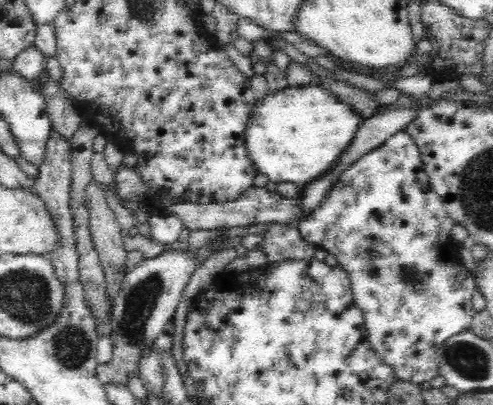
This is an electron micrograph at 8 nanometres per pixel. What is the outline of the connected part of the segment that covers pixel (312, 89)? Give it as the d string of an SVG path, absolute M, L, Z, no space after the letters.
M310 82L300 87L287 86L270 92L260 104L255 105L250 113L245 145L258 173L264 174L272 182L289 182L299 188L305 188L306 185L313 184L320 177L333 172L333 168L341 160L341 154L348 150L356 137L362 120L364 118L361 114L356 114L350 105L338 100L321 82Z

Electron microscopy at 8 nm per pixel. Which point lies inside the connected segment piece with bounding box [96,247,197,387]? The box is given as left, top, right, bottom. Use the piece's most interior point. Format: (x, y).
(148, 298)

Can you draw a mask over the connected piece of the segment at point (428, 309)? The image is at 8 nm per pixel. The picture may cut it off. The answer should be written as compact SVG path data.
M405 131L360 155L342 170L318 206L297 224L306 242L334 254L337 264L348 274L354 303L362 309L370 349L400 380L428 386L438 375L437 350L450 336L469 330L473 321L475 278L457 260L456 244L450 240L453 225L445 203L431 189L418 145Z

